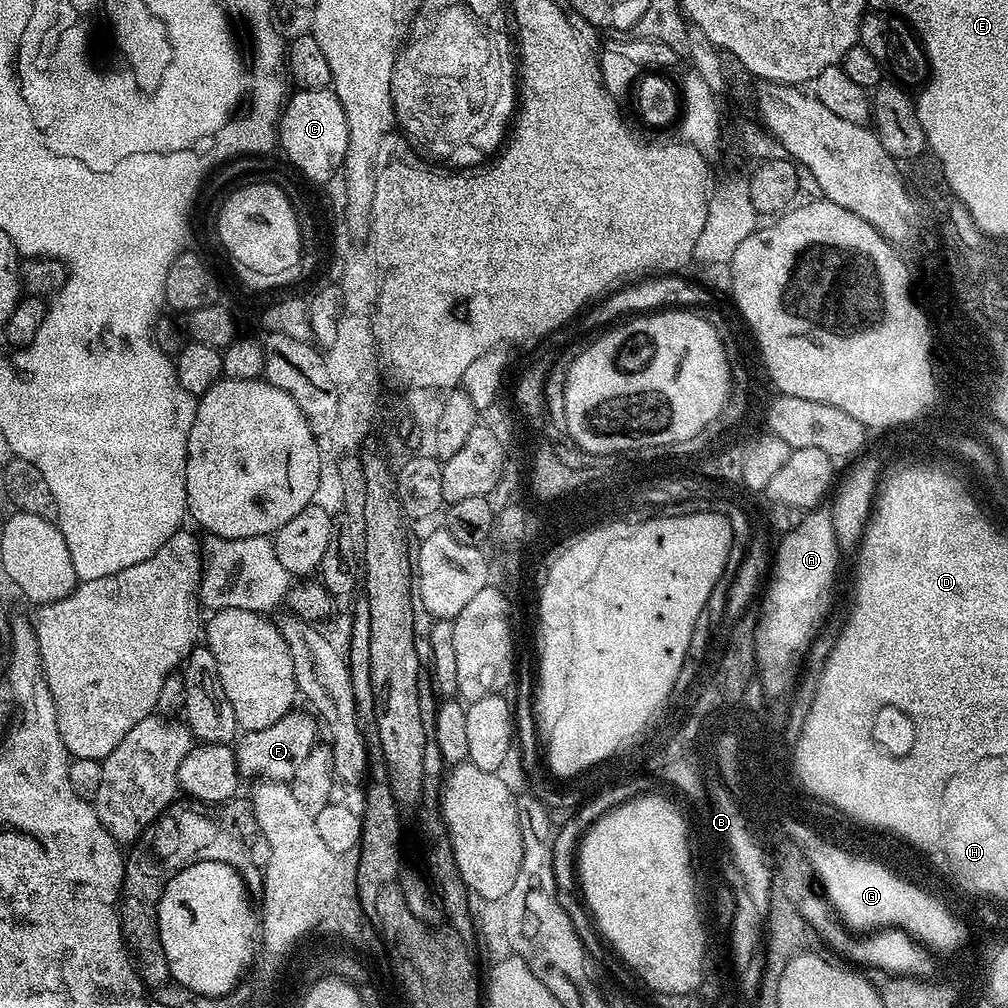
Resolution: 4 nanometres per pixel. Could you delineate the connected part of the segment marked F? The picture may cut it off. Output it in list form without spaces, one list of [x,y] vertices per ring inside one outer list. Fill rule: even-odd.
[[[311,711],[287,712],[274,726],[266,726],[266,730],[257,732],[244,732],[235,741],[236,767],[245,777],[267,778],[281,782],[291,781],[294,770],[302,766],[302,762],[317,747],[316,732],[318,736],[318,720]],[[309,712],[309,713],[308,713]]]

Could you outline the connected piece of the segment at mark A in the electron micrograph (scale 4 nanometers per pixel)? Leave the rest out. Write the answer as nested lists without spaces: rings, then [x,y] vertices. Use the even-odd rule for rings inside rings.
[[[824,506],[805,511],[802,522],[798,523],[794,530],[779,537],[774,548],[774,559],[770,564],[772,581],[767,581],[760,605],[760,618],[756,626],[755,671],[768,698],[789,695],[797,679],[796,667],[799,666],[804,651],[811,646],[812,639],[815,638],[816,631],[819,630],[820,623],[823,622],[824,615],[832,604],[832,587],[836,584],[836,567],[840,564],[840,555],[842,555],[842,549],[836,540],[832,514]]]

